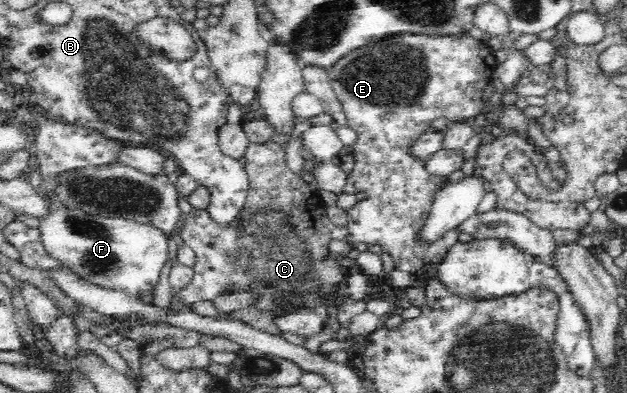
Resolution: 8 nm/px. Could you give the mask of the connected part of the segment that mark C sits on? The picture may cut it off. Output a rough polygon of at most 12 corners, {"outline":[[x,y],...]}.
{"outline":[[273,42],[236,219],[194,209],[181,304],[228,293],[274,322],[337,304],[352,270],[328,206],[285,163],[305,88]]}

